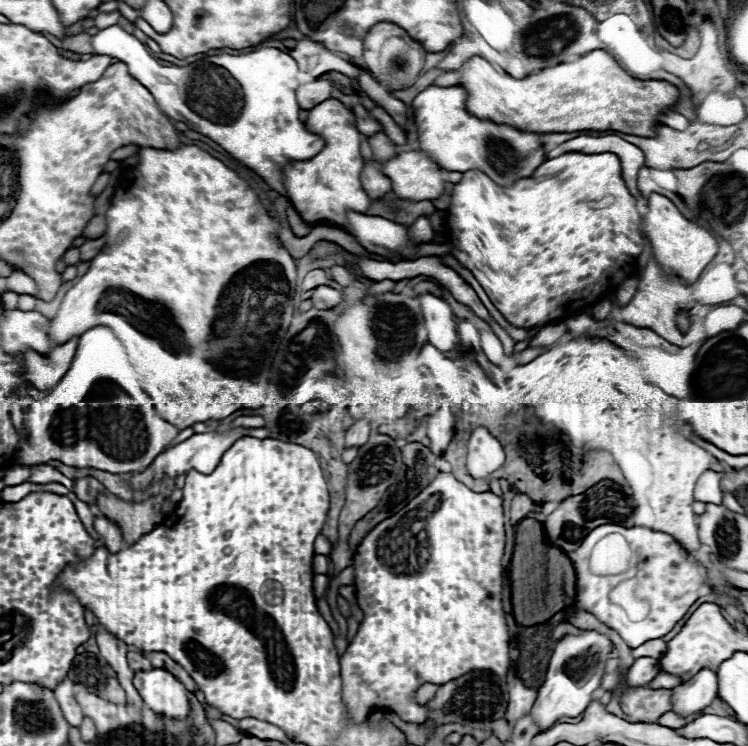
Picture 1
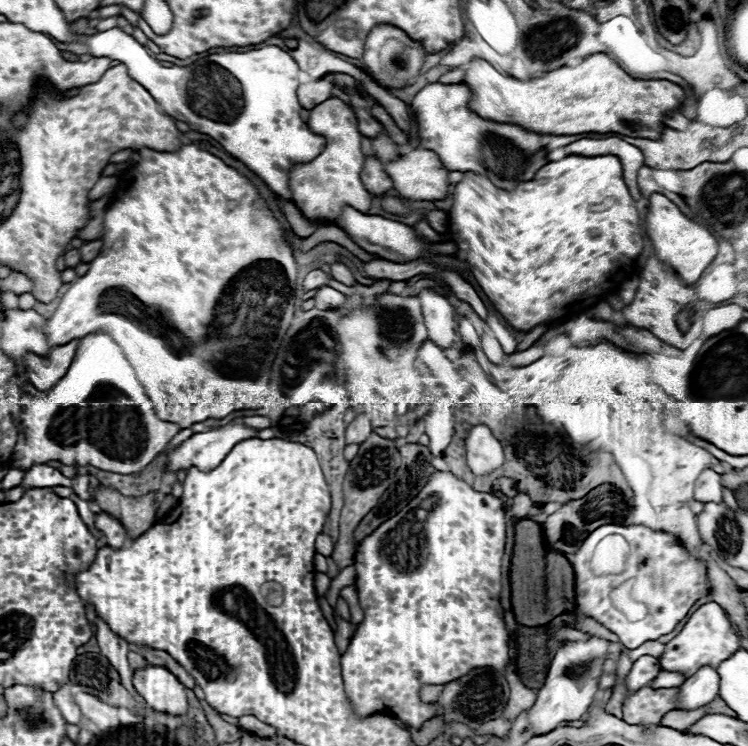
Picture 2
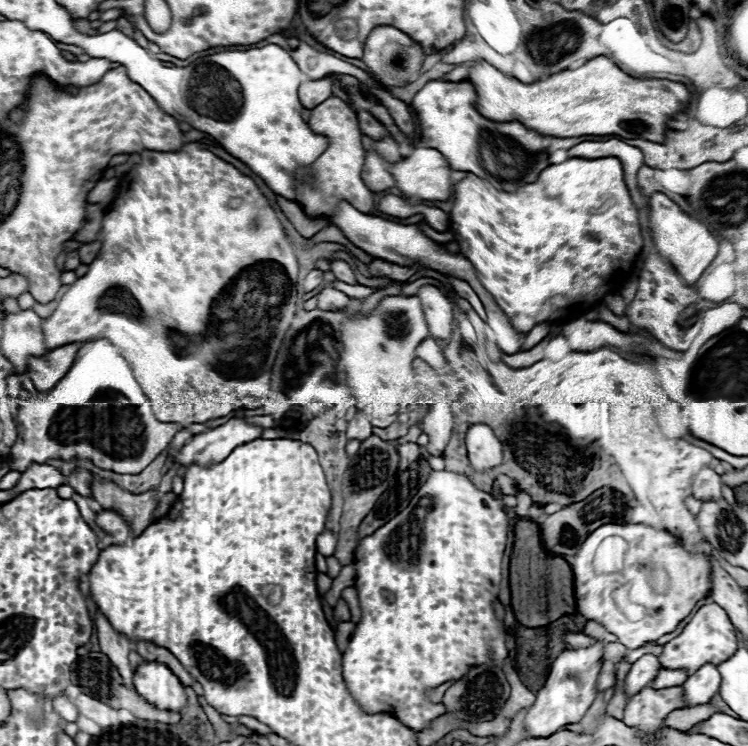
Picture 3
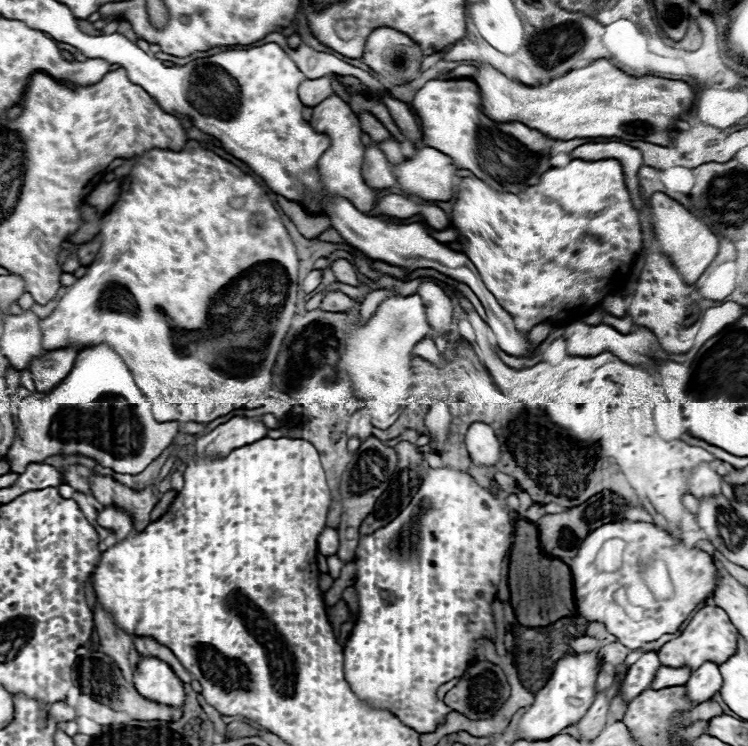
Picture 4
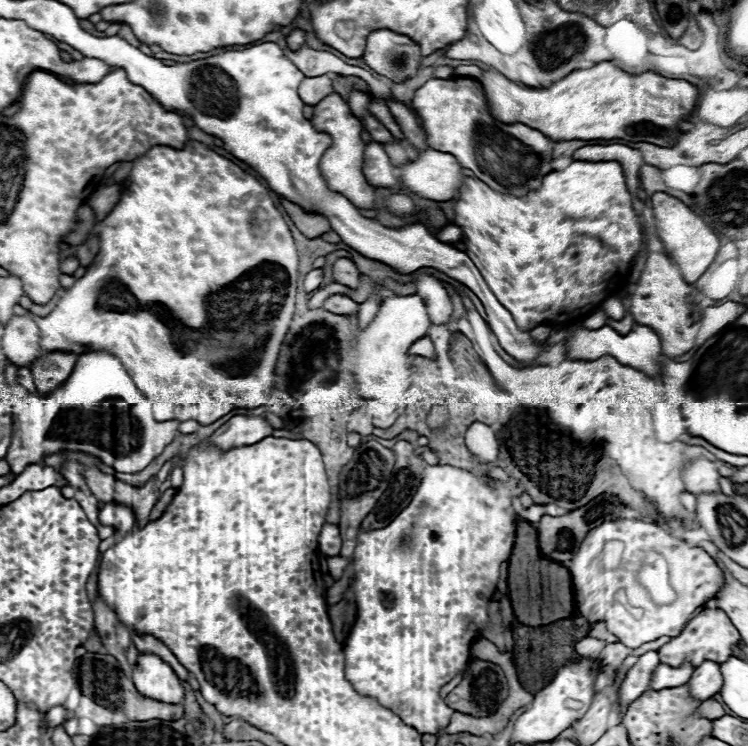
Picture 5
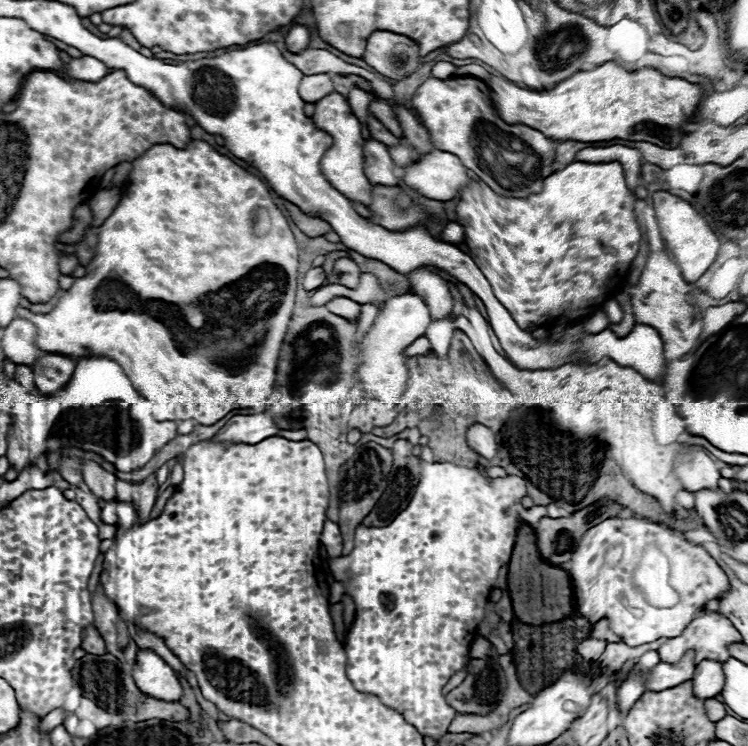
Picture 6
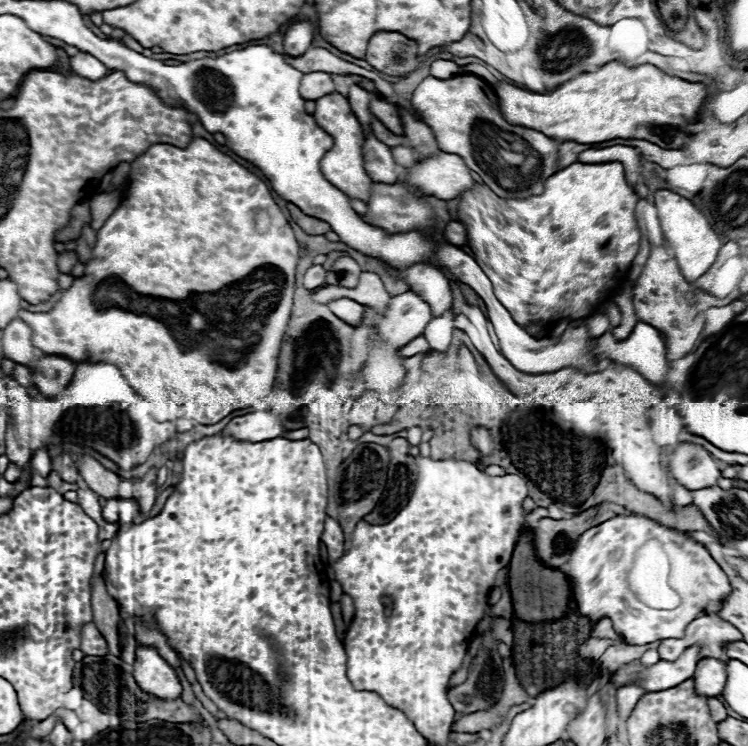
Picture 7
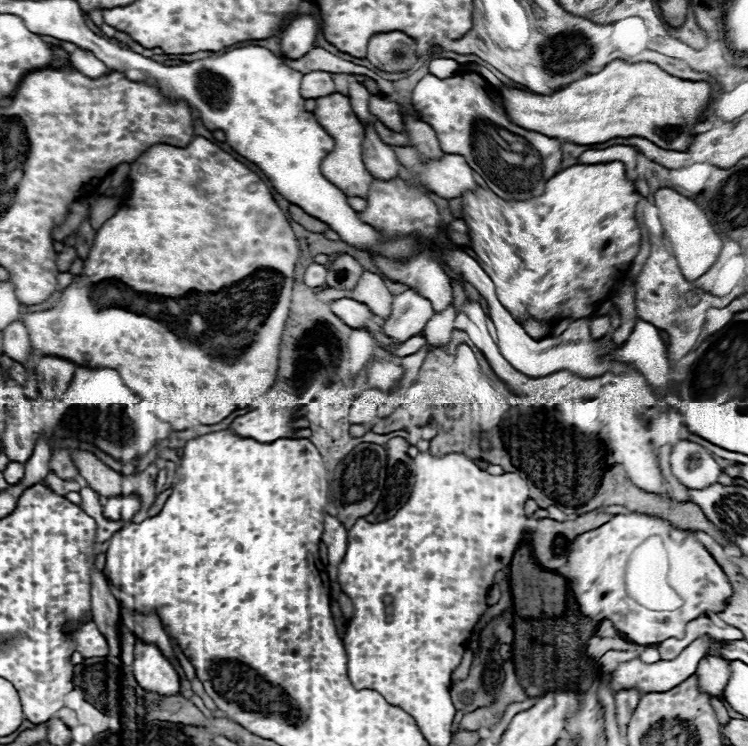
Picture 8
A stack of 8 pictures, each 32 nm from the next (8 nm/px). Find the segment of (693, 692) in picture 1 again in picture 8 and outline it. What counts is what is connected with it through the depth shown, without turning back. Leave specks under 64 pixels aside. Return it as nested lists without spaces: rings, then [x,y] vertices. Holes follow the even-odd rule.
[[[706,656],[700,664],[698,664],[698,678],[700,678],[700,688],[702,692],[710,692],[710,696],[720,694],[728,680],[730,680],[730,662],[720,658],[720,656]]]

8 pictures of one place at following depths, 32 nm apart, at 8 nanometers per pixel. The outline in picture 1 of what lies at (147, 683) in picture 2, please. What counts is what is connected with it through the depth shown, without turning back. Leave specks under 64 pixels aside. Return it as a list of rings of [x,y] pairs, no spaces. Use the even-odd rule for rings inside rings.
[[[164,668],[136,672],[134,686],[150,710],[166,718],[184,718],[188,714],[186,688]]]

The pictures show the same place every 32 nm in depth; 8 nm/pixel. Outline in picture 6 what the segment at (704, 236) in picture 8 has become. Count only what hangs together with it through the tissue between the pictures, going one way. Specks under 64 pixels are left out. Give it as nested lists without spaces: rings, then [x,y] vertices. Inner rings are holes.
[[[656,192],[654,194],[654,208],[656,208],[656,218],[658,218],[658,226],[662,232],[662,238],[666,242],[666,248],[672,252],[676,264],[682,270],[682,276],[686,276],[686,280],[696,282],[698,276],[702,276],[710,264],[716,260],[718,248],[720,248],[720,240],[718,236],[712,232],[712,228],[708,226],[708,222],[704,220],[704,216],[700,216],[692,204],[688,204],[686,200],[670,194],[670,192]]]

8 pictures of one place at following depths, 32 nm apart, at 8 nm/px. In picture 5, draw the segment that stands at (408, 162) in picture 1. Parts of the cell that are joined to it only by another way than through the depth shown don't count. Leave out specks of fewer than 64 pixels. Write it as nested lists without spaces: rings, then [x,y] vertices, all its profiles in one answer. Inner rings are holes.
[[[430,148],[420,152],[414,162],[402,166],[402,186],[422,198],[446,202],[464,184],[462,170],[452,154]]]

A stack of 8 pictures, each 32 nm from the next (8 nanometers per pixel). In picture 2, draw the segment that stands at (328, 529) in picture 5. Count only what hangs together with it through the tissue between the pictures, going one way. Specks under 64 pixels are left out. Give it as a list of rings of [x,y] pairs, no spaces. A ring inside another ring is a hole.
[[[320,534],[316,538],[316,552],[322,556],[330,556],[334,550],[334,540],[328,534]]]

